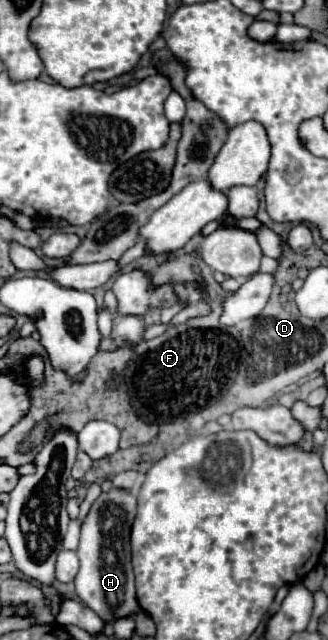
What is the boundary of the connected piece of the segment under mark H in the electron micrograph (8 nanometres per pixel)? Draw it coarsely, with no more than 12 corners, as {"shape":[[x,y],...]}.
{"shape":[[101,493],[81,523],[79,599],[103,621],[141,611],[135,497]]}

